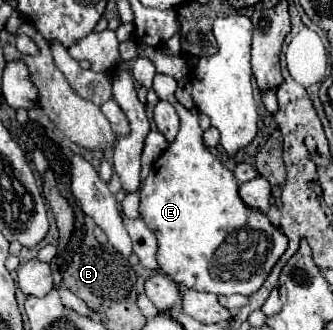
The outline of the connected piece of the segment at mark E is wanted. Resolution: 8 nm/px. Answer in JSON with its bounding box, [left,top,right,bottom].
[141,73,289,295]

